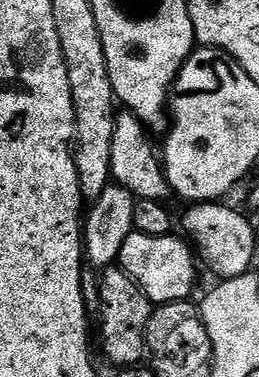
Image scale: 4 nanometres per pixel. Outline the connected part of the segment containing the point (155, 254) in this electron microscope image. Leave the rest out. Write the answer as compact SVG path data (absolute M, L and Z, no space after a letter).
M134 232L122 244L118 259L120 269L140 285L148 301L153 304L182 302L193 297L191 294L196 286L198 258L193 247L183 237L180 238L175 238L171 233L166 236L146 236Z

